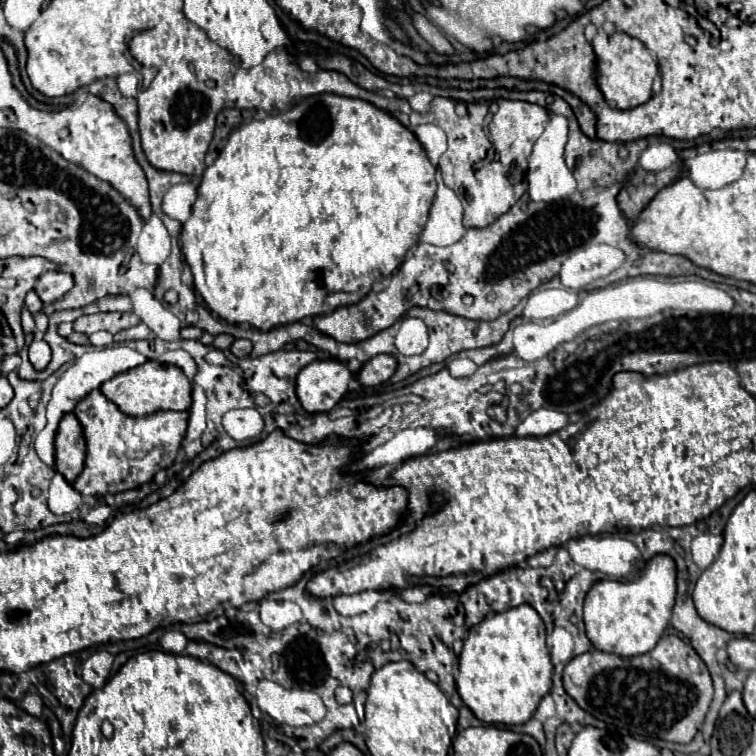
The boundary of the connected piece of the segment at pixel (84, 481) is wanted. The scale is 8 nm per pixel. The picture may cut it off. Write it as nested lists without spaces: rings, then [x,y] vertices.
[[[92,390],[84,400],[80,400],[76,404],[74,414],[80,420],[80,424],[84,428],[84,436],[86,436],[86,466],[84,466],[82,474],[76,478],[76,482],[74,482],[76,490],[82,496],[116,494],[116,492],[124,492],[124,490],[130,490],[130,488],[138,488],[138,486],[146,484],[148,480],[152,480],[158,470],[164,470],[174,462],[176,452],[178,452],[178,448],[182,444],[182,438],[186,434],[188,416],[190,416],[186,410],[184,412],[158,410],[154,414],[134,418],[134,416],[124,414],[100,390]]]

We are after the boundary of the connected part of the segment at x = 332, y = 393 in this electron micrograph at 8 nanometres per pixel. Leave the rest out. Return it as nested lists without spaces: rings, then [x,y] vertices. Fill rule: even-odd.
[[[336,358],[314,360],[298,374],[296,394],[308,414],[328,412],[346,394],[352,372]]]

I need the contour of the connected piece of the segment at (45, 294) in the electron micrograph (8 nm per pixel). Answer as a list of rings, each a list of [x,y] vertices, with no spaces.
[[[50,270],[38,278],[34,290],[42,298],[44,304],[50,304],[50,302],[62,298],[68,290],[72,290],[72,286],[74,286],[72,274],[60,272],[60,270]]]

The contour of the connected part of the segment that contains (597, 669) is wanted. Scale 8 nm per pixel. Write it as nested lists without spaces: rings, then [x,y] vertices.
[[[664,636],[654,650],[634,658],[600,650],[578,654],[564,666],[562,680],[568,696],[582,710],[620,730],[620,734],[632,734],[642,740],[660,738],[688,744],[700,730],[712,702],[712,680],[706,664],[678,636]]]

